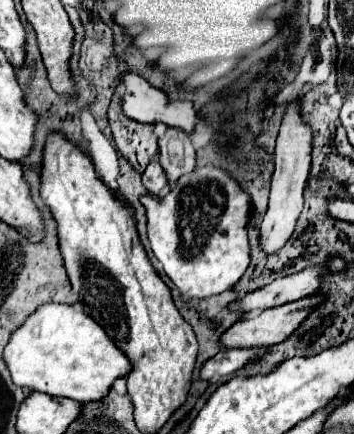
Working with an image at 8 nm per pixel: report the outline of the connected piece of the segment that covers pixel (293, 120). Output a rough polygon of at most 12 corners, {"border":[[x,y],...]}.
{"border":[[300,103],[282,117],[260,245],[276,253],[302,211],[312,129]]}

